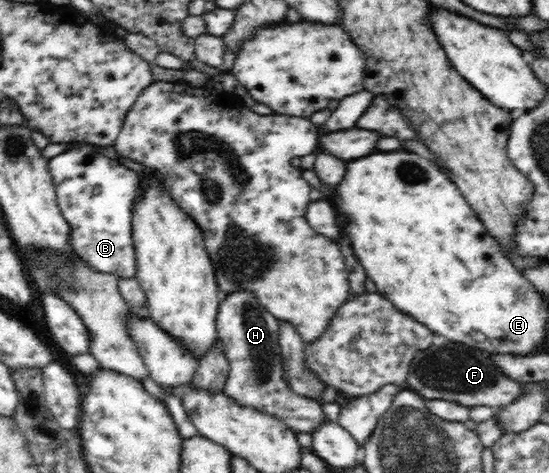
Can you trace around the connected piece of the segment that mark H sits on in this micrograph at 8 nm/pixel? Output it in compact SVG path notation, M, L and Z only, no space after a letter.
M242 288L222 296L222 301L218 305L218 315L216 315L216 329L222 352L227 357L230 366L225 386L222 388L230 399L240 403L242 407L254 407L258 411L264 411L266 415L277 416L293 432L310 433L329 419L323 412L319 401L299 396L284 380L282 354L278 343L278 335L280 335L278 320L265 307L262 307L262 304L257 303L257 296L253 294L253 291L245 291L245 288Z

